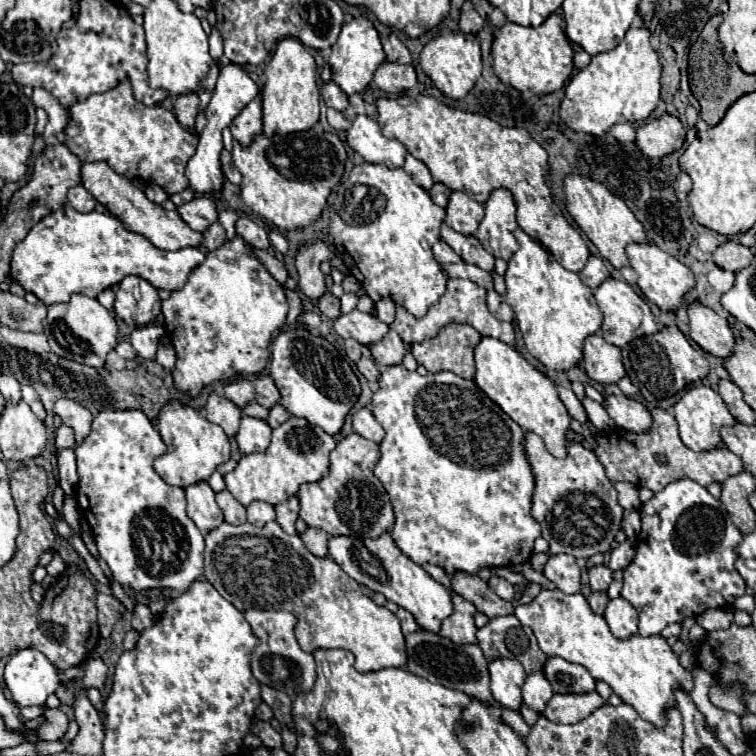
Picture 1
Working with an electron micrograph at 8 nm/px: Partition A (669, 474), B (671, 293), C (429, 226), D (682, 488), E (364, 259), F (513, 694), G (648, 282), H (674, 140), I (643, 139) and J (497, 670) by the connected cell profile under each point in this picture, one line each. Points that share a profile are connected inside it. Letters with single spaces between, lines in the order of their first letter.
A
B G
C E
D
F J
H I

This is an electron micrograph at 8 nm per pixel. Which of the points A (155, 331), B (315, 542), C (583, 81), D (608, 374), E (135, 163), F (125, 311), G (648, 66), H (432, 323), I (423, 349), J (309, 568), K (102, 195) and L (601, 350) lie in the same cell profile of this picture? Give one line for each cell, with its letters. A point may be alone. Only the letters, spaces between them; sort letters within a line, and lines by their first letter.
A
B
C G
D L
E
F
H
I
J
K

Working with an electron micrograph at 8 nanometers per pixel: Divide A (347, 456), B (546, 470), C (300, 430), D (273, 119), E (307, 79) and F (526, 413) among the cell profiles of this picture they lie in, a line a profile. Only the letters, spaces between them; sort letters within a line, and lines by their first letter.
A
B
C
D E
F

